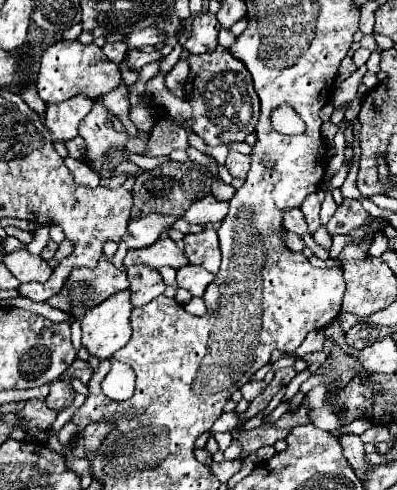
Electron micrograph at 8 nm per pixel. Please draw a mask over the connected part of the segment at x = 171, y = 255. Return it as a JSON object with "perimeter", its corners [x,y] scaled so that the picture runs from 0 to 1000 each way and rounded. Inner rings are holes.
{"perimeter":[[[406,486],[390,498],[370,502],[370,506],[350,506],[350,510],[320,510],[315,543],[335,543],[335,539],[375,539],[385,547],[406,547],[406,543],[431,543],[441,551],[461,547],[476,539],[476,531],[466,527],[466,518],[446,506],[446,498],[426,486]]]}

